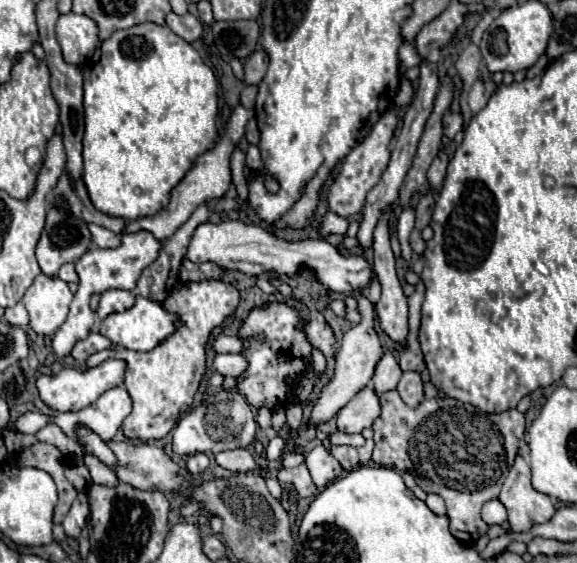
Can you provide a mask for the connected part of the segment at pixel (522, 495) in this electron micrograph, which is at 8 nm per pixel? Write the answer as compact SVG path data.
M516 455L516 461L510 467L498 499L508 511L508 523L512 533L526 531L538 521L550 521L556 511L554 501L532 487L530 467L522 455Z

